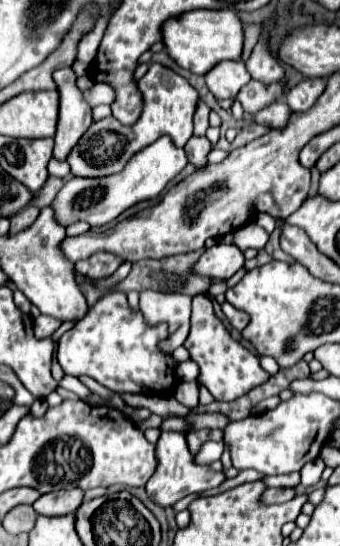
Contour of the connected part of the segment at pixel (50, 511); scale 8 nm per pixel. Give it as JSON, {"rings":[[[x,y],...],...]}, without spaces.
{"rings":[[[63,489],[63,491],[53,491],[47,495],[41,495],[33,503],[33,509],[39,515],[57,517],[57,515],[75,513],[81,503],[83,503],[83,491],[81,489]]]}

